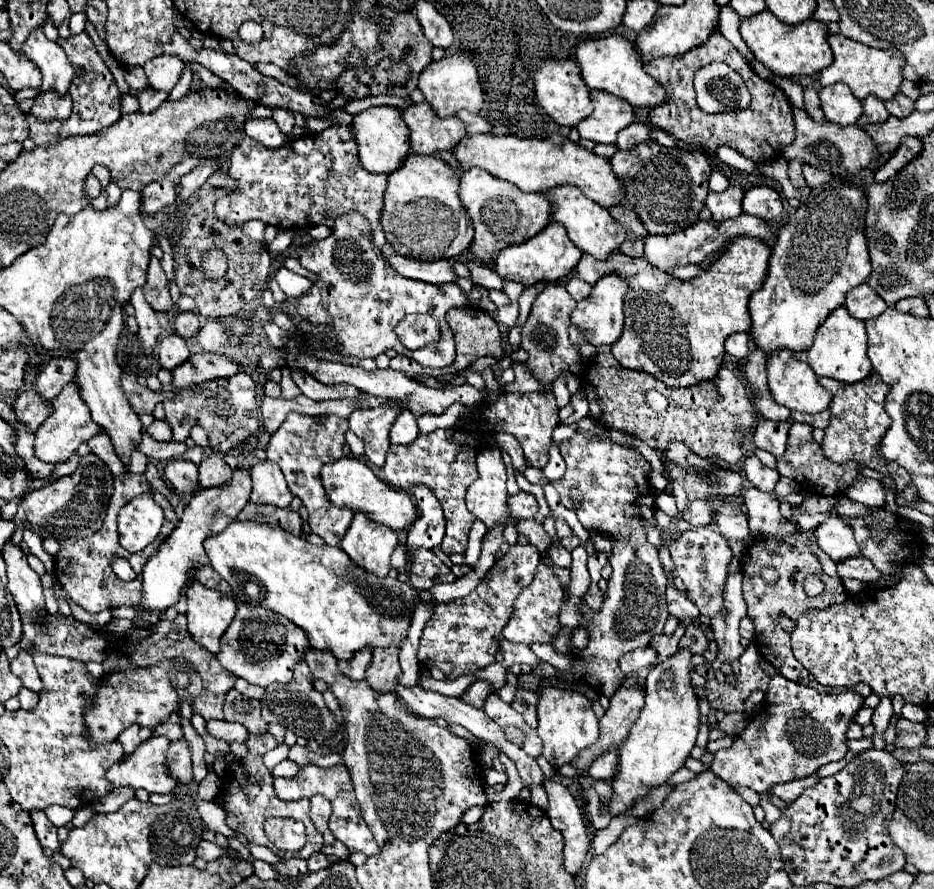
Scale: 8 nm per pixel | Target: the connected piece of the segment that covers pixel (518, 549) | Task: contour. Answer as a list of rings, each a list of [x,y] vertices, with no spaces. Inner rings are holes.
[[[513,545],[491,567],[487,577],[477,585],[475,591],[471,591],[467,597],[461,597],[461,599],[443,603],[443,605],[435,605],[433,617],[431,617],[431,621],[427,621],[421,641],[419,641],[417,655],[419,655],[421,665],[423,667],[439,667],[447,675],[447,679],[455,679],[457,675],[463,675],[463,673],[475,673],[475,671],[491,665],[495,661],[495,653],[499,651],[499,641],[503,639],[501,629],[507,625],[507,621],[513,613],[515,597],[525,589],[525,585],[531,585],[539,563],[541,563],[541,553],[533,545]]]

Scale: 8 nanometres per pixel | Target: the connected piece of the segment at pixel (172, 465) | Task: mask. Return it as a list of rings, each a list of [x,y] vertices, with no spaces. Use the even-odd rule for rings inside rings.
[[[167,461],[163,467],[163,479],[175,489],[177,495],[183,497],[183,485],[197,485],[199,473],[193,461]]]

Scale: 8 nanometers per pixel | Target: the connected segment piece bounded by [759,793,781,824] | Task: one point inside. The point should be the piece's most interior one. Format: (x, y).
(772, 813)

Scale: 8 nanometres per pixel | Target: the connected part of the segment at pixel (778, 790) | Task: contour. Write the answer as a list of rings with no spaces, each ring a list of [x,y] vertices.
[[[811,775],[811,777],[805,777],[805,779],[795,779],[795,781],[789,781],[789,783],[779,783],[779,785],[773,785],[771,789],[769,789],[769,793],[771,795],[777,795],[779,799],[783,799],[783,801],[791,801],[791,799],[795,799],[799,793],[803,793],[807,787],[811,787],[811,785],[815,785],[817,783],[817,777],[815,775]]]

